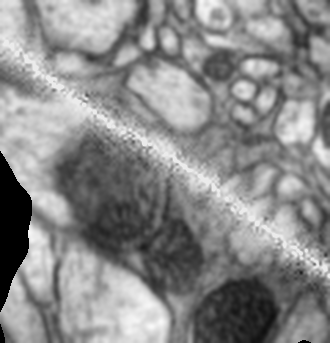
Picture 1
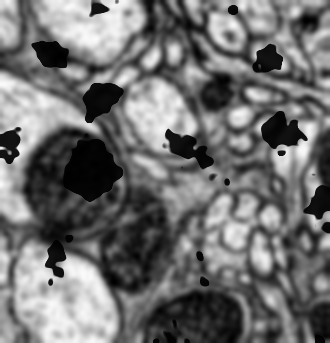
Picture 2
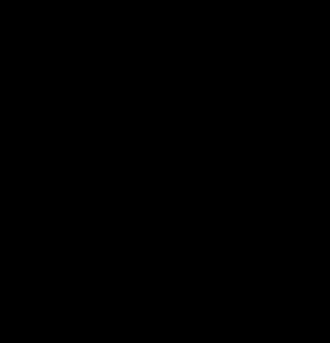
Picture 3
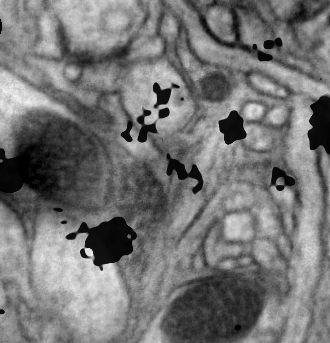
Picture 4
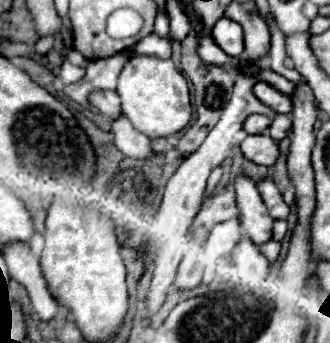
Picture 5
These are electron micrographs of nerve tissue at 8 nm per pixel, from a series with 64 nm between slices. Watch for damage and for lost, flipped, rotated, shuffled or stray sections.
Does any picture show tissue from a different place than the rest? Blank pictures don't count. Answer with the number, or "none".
none

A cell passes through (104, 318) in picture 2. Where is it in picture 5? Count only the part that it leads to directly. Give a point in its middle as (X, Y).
(81, 261)

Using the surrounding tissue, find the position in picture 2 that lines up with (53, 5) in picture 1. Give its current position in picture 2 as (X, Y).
(52, 14)

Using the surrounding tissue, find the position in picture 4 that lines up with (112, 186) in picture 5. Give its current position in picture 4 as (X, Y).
(117, 181)

